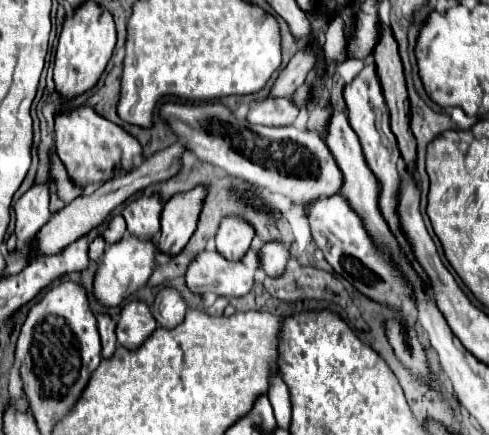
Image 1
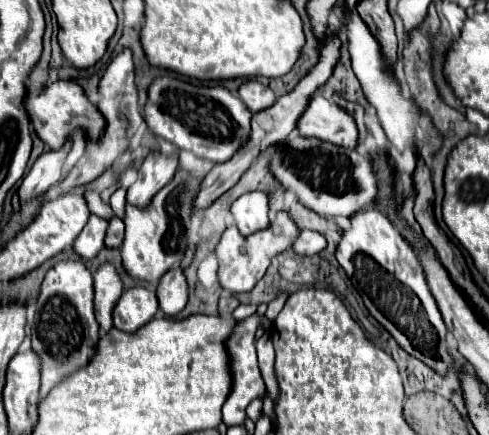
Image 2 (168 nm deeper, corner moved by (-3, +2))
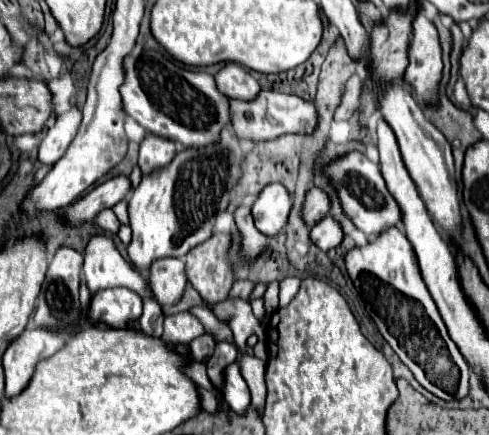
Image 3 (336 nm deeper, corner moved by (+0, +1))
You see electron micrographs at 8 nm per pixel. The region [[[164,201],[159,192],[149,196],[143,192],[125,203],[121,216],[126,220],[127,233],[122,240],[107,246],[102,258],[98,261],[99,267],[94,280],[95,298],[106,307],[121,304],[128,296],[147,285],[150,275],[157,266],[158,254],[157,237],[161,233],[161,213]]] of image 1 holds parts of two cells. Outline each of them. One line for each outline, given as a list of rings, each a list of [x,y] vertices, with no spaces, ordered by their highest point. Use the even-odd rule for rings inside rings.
[[[143,192],[125,203],[121,216],[126,220],[127,233],[156,240],[161,233],[161,213],[164,201],[159,192],[149,196]]]
[[[130,233],[124,234],[111,246],[107,246],[102,258],[98,261],[99,267],[94,280],[95,298],[106,307],[114,307],[121,304],[128,296],[147,285],[150,275],[157,266],[156,255],[158,254],[156,240],[146,240]]]

